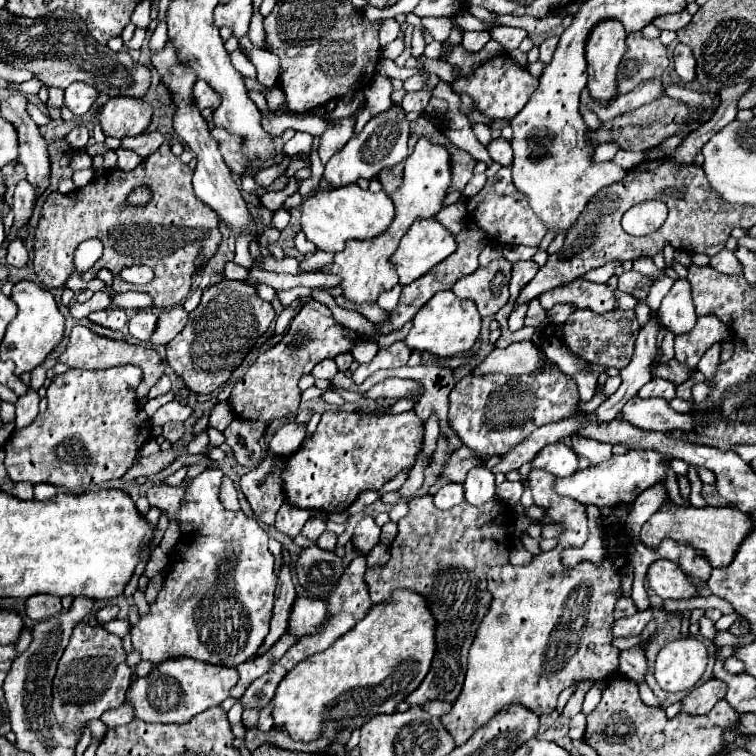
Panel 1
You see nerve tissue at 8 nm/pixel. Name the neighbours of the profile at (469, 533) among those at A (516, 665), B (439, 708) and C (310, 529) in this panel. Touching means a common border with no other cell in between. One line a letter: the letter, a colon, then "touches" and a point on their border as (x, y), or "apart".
A: touches (478, 626)
B: touches (438, 700)
C: apart

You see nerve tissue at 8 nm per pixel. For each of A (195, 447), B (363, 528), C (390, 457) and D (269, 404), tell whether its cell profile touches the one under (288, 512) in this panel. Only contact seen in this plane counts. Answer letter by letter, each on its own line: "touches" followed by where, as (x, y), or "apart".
A: apart
B: apart
C: touches (296, 507)
D: apart

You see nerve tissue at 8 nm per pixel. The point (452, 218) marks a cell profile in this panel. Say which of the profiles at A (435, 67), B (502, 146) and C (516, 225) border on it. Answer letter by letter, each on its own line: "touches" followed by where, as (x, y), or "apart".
A: apart
B: apart
C: touches (466, 209)

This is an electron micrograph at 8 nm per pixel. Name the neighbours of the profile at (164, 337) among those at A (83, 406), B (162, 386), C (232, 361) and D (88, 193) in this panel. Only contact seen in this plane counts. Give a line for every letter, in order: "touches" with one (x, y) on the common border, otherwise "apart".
A: apart
B: apart
C: touches (180, 331)
D: touches (173, 306)

